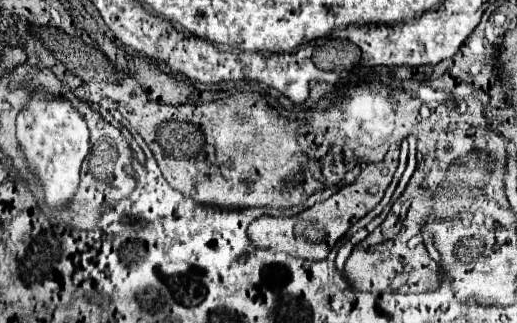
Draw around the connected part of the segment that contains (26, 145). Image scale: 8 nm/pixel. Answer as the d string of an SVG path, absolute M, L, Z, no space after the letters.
M39 91L31 95L31 101L17 117L17 141L25 155L27 167L39 179L45 195L45 205L51 209L67 209L79 189L81 163L89 151L89 129L83 117L65 99L47 97Z

